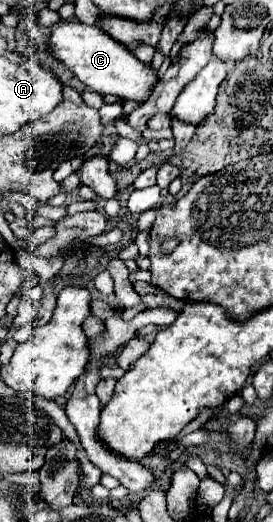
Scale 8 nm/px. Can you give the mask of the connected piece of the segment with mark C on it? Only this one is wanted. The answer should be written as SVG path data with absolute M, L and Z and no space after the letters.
M78 20L56 22L48 38L48 50L52 58L60 60L86 88L100 94L142 102L158 82L156 72L150 66L144 66L128 48L108 38L108 34L104 34L98 26L88 26Z

